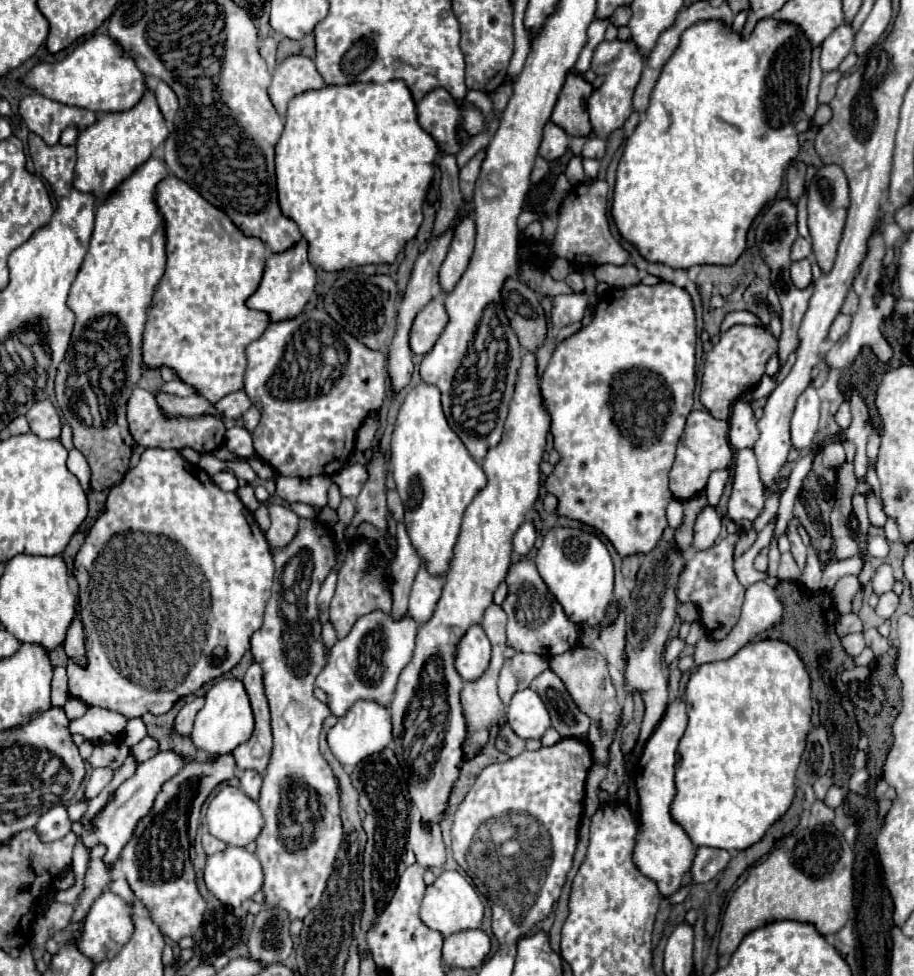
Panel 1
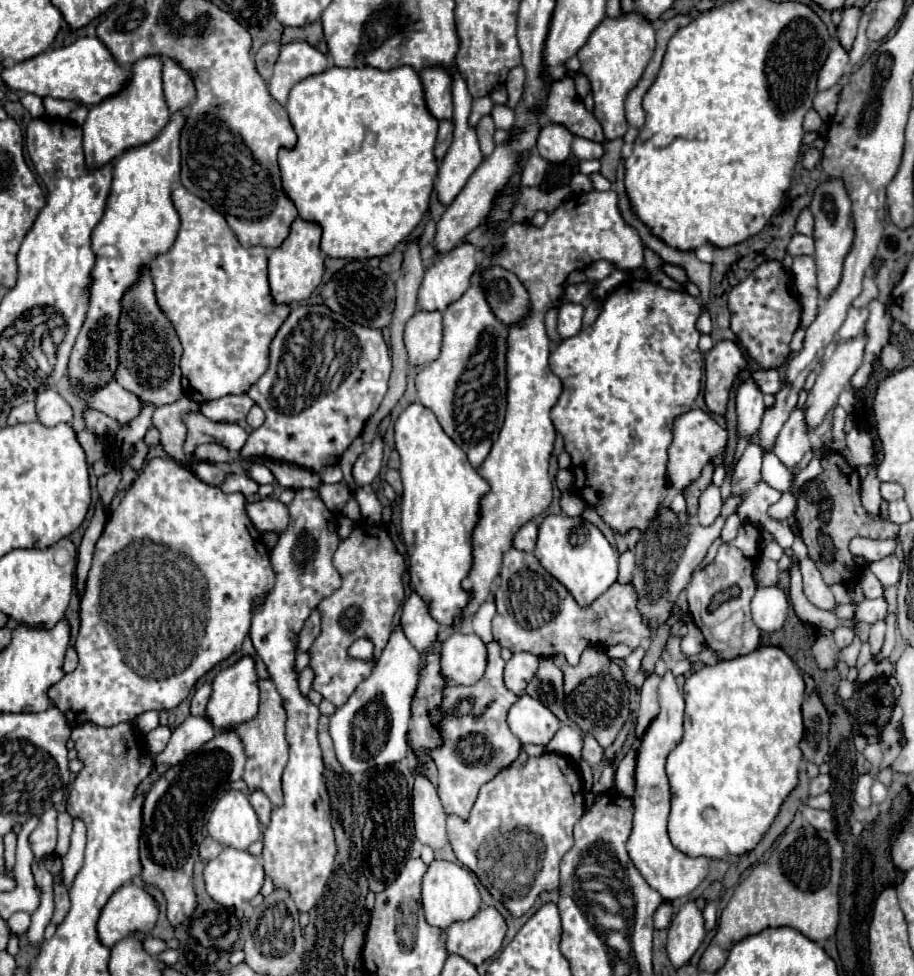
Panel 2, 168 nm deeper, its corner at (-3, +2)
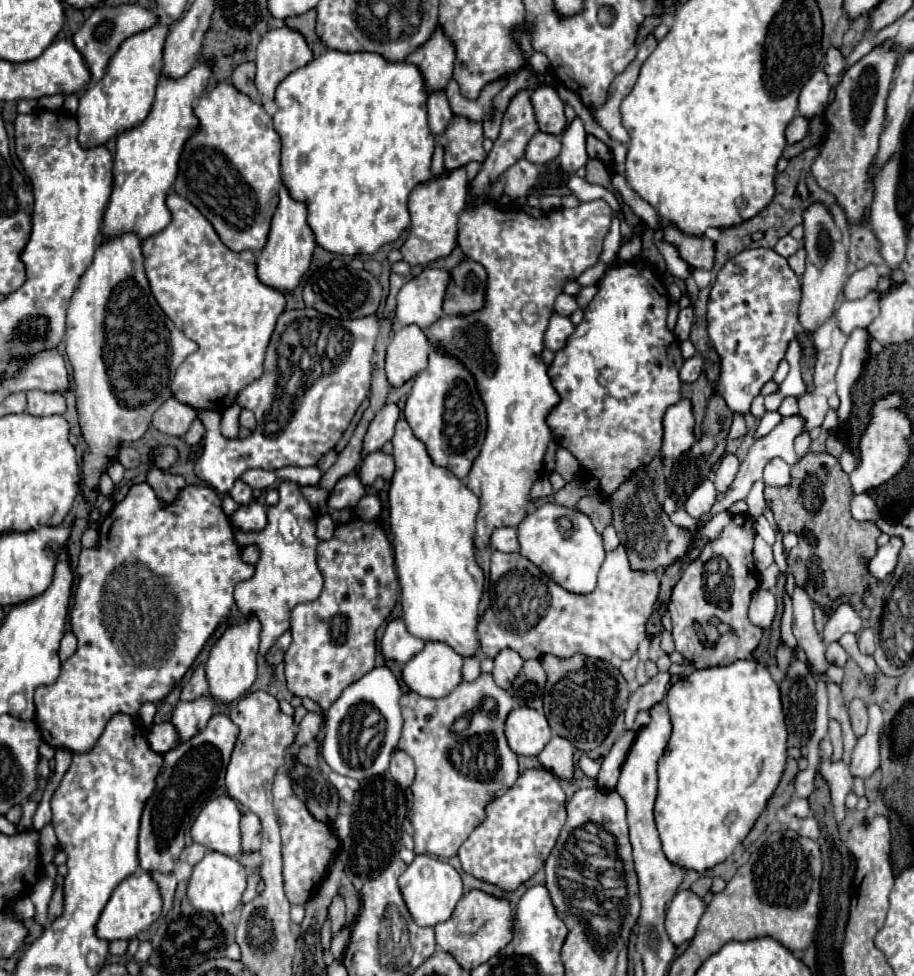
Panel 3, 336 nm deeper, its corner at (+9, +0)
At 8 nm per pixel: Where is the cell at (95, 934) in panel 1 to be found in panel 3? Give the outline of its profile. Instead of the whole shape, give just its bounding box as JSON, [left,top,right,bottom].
[96,871,162,941]

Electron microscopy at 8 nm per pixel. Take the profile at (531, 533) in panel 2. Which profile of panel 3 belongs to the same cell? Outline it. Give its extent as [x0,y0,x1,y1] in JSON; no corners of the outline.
[490,527,518,553]

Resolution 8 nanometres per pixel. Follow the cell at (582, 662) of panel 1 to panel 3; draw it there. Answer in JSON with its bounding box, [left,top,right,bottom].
[540,655,628,751]

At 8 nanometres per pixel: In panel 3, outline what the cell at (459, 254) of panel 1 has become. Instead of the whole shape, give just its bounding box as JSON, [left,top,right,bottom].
[396,269,448,329]

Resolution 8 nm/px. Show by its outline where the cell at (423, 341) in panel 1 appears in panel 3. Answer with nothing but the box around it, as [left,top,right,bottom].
[386,325,430,387]

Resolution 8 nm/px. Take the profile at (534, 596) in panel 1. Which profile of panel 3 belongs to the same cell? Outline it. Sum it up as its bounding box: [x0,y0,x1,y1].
[478,545,660,659]

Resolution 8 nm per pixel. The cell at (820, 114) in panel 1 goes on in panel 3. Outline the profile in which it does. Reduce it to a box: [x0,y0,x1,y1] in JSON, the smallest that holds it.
[786,115,808,145]

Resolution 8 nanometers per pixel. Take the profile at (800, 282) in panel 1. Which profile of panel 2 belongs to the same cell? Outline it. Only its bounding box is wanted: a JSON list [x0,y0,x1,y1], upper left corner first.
[792,257,820,327]

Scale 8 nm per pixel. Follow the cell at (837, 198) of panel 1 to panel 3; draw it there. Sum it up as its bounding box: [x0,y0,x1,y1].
[800,203,848,333]

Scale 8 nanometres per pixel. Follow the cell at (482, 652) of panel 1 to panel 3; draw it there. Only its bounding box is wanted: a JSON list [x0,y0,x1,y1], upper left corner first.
[402,641,464,699]

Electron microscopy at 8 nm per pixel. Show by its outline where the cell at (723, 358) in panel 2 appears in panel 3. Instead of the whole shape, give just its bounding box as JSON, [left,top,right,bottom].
[680,355,704,383]

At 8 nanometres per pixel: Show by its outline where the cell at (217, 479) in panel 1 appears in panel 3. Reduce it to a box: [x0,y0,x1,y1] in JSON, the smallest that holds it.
[228,481,252,505]

